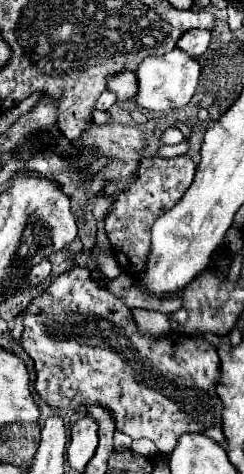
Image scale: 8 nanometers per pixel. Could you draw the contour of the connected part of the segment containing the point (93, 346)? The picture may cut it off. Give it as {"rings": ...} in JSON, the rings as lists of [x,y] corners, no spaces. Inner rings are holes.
{"rings":[[[73,268],[73,270],[63,272],[59,278],[55,278],[51,282],[51,286],[29,304],[29,308],[25,310],[23,326],[25,328],[23,328],[23,336],[21,336],[21,346],[31,356],[33,364],[35,364],[35,374],[37,374],[37,378],[35,378],[35,390],[43,398],[43,402],[47,406],[51,406],[51,408],[63,408],[63,410],[79,410],[81,406],[87,408],[87,406],[97,404],[97,406],[101,406],[101,408],[105,408],[105,410],[111,412],[111,416],[115,420],[115,428],[119,432],[129,434],[131,438],[149,438],[149,440],[153,440],[155,446],[157,446],[157,450],[161,454],[171,454],[173,448],[177,446],[179,436],[185,434],[185,432],[189,432],[189,434],[205,434],[207,432],[207,436],[211,440],[215,440],[215,442],[219,442],[219,444],[225,446],[225,436],[223,436],[223,426],[221,426],[221,410],[223,410],[223,406],[221,406],[221,400],[215,394],[215,386],[219,382],[219,372],[221,372],[219,370],[219,354],[217,354],[215,346],[209,344],[203,338],[195,338],[193,340],[193,338],[183,336],[183,334],[169,334],[169,340],[167,340],[167,336],[153,338],[151,340],[149,336],[139,334],[137,332],[137,326],[135,326],[135,320],[131,316],[131,310],[123,304],[121,298],[115,298],[109,290],[99,288],[99,284],[95,284],[91,280],[91,270]]]}

